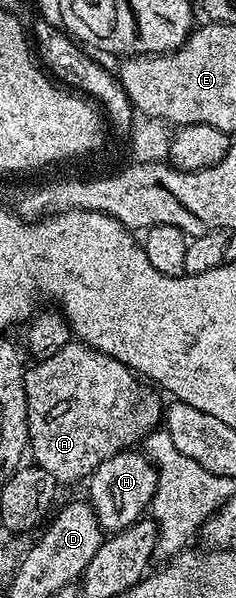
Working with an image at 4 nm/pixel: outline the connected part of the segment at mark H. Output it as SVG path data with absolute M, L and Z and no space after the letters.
M124 451L98 465L91 473L85 488L86 500L99 517L99 524L112 535L120 529L129 528L148 512L158 489L158 471L143 451Z

